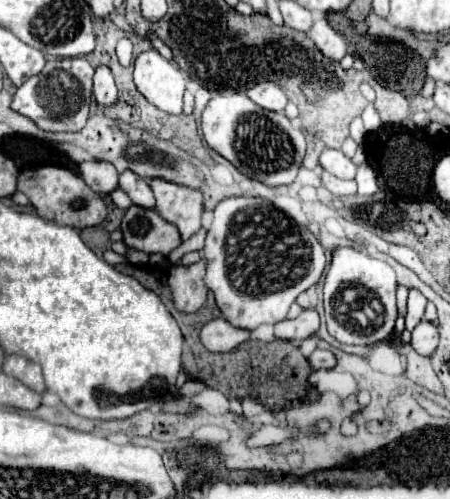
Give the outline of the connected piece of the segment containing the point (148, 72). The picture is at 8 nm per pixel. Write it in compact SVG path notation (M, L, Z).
M142 51L134 61L136 89L158 109L178 115L182 113L182 93L186 79L178 67L168 63L158 51Z

